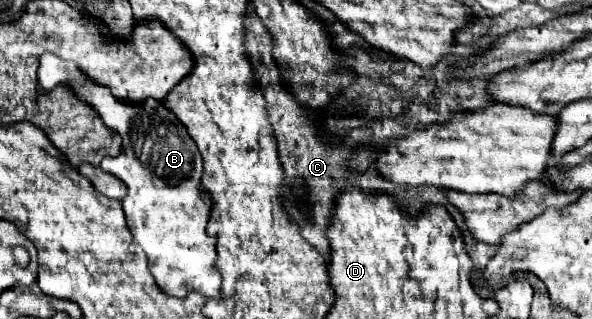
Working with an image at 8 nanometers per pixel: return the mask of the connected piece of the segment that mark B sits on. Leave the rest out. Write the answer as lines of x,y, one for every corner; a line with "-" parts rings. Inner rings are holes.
44,53
40,57
40,67
38,67
38,91
48,93
58,85
72,89
74,95
80,97
80,101
84,101
86,105
90,105
96,111
96,115
104,121
106,127
110,127
112,131
116,131
122,137
122,155
126,155
126,157
122,157
122,155
104,157
100,167
106,173
112,173
118,179
122,179
128,187
128,193
122,199
126,221
134,235
134,241
142,247
142,251
148,257
148,269
150,269
152,277
156,279
156,283
168,295
174,295
174,297
186,297
186,293
190,293
190,291
202,293
204,297
220,297
220,273
214,269
216,239
206,235
206,221
210,217
212,201
206,197
206,193
202,191
202,185
200,185
202,157
198,153
196,143
192,141
192,137
188,135
184,125
178,121
178,117
170,109
166,109
162,103
158,103
156,99
146,99
142,103
130,103
130,101
112,97
108,87
92,81
80,67
76,67
76,63
62,61
60,57
56,57
52,53

